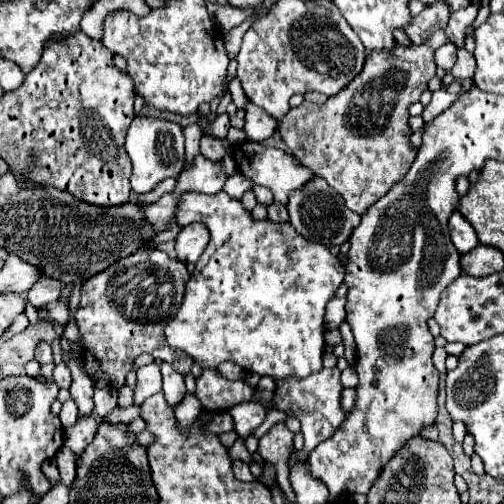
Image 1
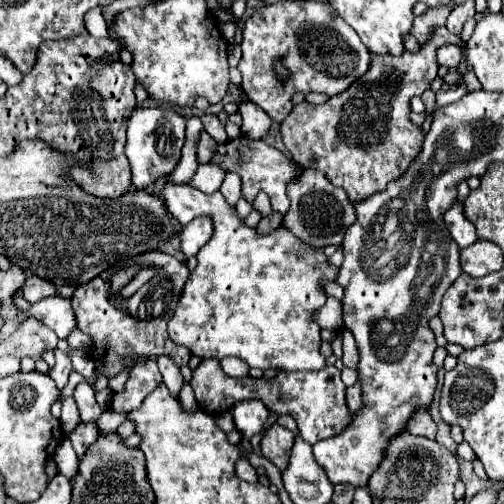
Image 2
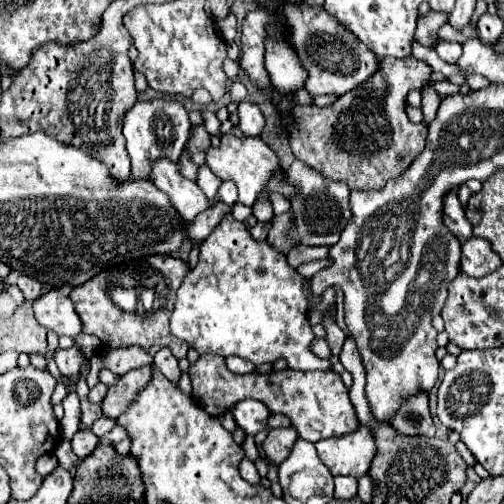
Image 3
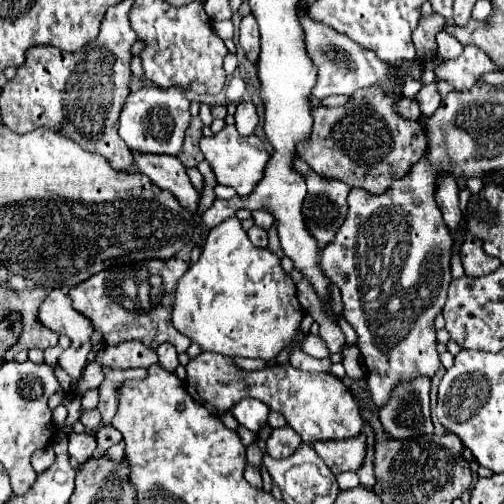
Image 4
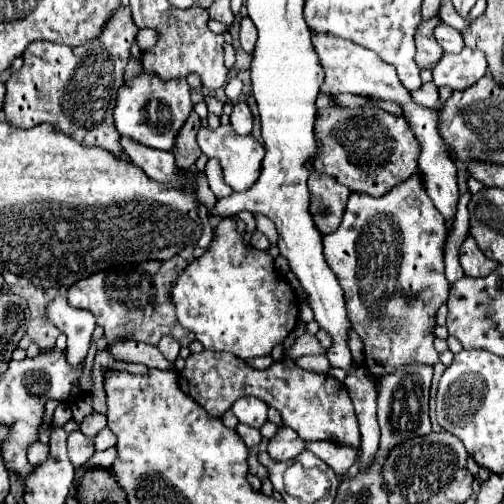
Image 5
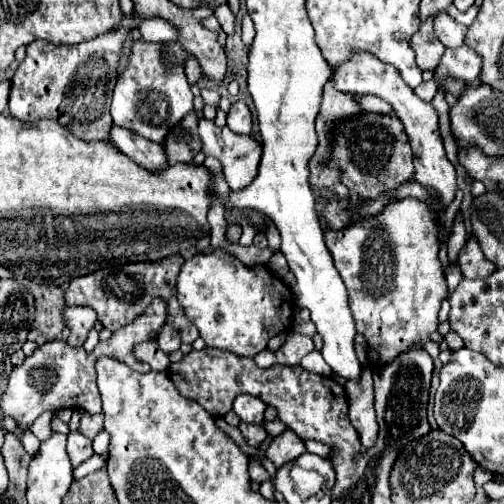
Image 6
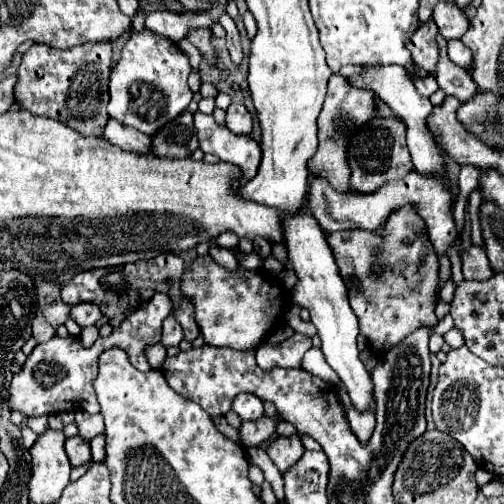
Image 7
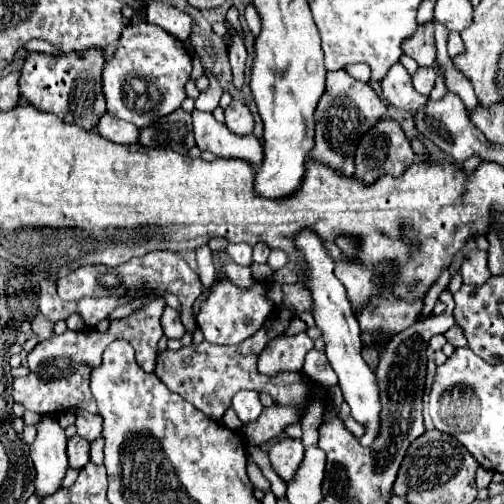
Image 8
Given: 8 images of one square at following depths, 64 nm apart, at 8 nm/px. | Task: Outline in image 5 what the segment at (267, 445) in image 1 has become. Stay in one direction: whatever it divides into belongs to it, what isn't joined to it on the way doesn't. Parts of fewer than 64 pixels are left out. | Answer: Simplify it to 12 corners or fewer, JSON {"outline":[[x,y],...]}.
{"outline":[[288,426],[268,442],[276,462],[296,458],[306,442]]}

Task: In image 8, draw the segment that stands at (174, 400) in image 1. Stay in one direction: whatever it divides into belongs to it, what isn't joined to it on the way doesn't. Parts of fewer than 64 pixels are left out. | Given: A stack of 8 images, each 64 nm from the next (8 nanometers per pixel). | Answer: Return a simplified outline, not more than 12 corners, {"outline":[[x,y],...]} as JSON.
{"outline":[[166,306],[162,328],[168,338],[182,338],[186,332],[180,312]]}

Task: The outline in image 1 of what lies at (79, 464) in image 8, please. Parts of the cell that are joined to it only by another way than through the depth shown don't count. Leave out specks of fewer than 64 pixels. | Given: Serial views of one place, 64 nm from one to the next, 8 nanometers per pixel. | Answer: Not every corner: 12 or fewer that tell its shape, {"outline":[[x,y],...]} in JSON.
{"outline":[[80,416],[64,430],[64,444],[80,456],[94,440],[98,420]]}

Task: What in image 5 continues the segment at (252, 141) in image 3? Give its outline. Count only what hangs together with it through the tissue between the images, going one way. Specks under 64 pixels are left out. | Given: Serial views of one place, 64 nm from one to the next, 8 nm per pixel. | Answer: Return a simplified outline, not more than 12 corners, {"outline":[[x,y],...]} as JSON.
{"outline":[[230,124],[202,126],[198,144],[234,192],[260,176],[264,146]]}

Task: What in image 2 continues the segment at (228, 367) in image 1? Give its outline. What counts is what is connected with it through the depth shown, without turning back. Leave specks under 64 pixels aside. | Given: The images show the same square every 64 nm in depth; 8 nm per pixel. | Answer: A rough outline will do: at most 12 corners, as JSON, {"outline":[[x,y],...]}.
{"outline":[[224,358],[222,368],[228,376],[248,376],[248,364]]}

